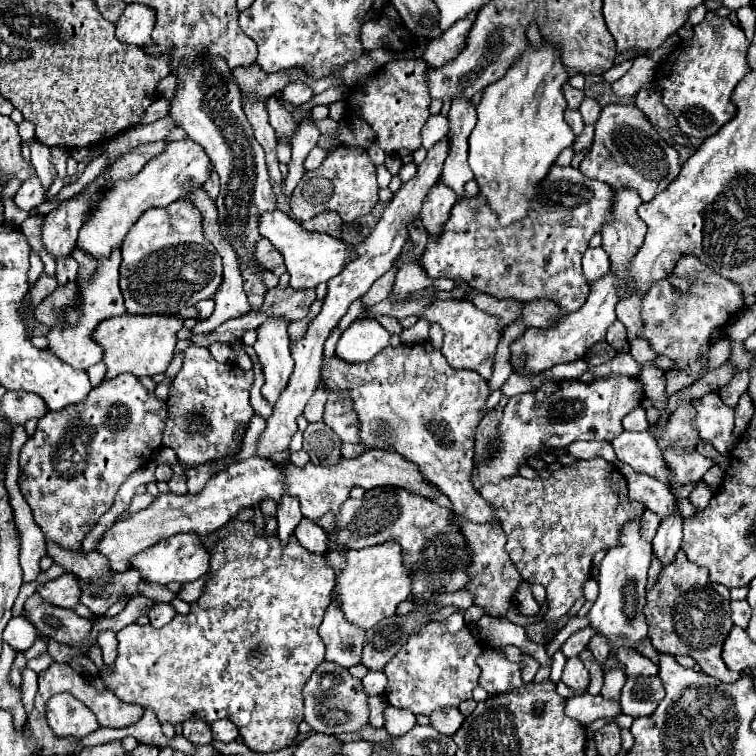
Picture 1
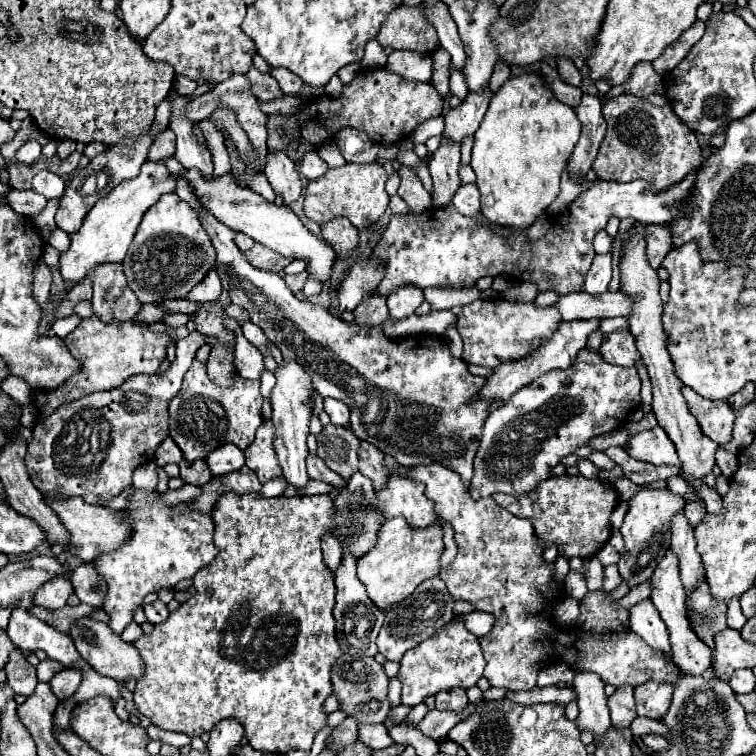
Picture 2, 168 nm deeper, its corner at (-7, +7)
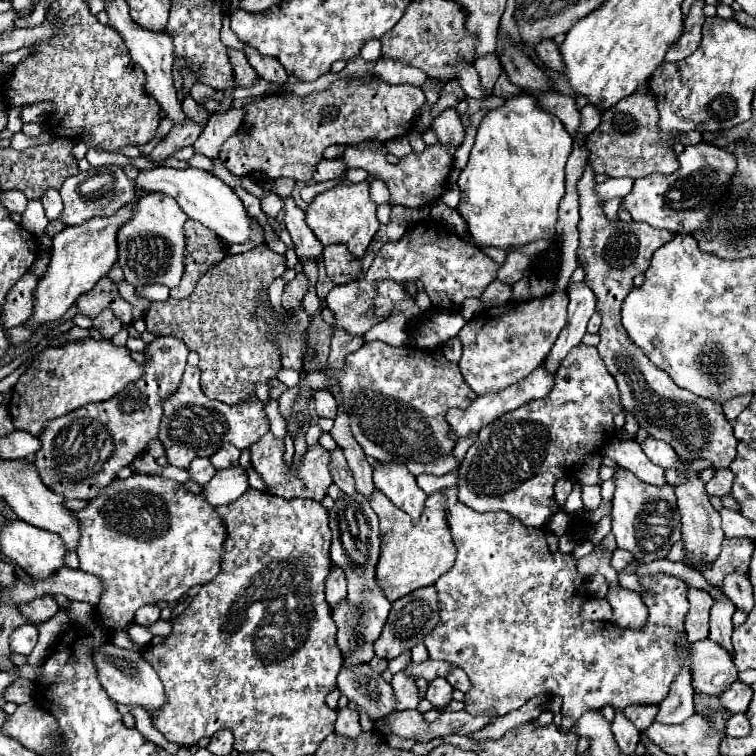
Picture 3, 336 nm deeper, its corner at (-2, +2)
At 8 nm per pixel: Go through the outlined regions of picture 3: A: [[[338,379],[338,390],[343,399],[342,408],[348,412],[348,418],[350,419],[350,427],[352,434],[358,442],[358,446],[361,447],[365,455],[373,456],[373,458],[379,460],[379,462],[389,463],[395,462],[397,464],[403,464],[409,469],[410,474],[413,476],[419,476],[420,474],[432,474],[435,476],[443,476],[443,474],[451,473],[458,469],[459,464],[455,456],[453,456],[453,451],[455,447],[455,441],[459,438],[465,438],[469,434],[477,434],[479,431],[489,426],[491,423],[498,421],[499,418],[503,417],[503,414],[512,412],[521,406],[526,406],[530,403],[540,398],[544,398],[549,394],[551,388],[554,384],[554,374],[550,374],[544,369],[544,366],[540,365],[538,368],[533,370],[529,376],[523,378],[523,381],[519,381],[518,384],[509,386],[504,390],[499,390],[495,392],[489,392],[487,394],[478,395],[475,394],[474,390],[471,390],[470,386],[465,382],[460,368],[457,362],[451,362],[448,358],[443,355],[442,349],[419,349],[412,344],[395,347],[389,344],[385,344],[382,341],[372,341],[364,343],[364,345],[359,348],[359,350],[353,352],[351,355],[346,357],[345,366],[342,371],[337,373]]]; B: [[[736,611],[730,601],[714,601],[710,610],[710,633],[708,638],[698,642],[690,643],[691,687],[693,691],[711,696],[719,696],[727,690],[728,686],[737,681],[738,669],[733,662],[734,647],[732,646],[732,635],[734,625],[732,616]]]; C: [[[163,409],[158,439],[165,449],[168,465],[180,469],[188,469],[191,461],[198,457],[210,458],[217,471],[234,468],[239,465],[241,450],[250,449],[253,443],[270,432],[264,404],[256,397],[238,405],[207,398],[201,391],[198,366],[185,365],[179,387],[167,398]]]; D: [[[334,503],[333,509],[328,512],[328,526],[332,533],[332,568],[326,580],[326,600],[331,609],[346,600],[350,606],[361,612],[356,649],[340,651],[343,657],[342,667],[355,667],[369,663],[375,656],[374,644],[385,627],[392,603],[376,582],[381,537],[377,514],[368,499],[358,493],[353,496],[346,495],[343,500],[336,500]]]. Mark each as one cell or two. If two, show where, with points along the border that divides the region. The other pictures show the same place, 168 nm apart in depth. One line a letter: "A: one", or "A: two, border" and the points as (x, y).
A: two, border (478, 395), (465, 408), (452, 407), (445, 413), (444, 419), (454, 441)
B: two, border (708, 638), (718, 643), (733, 658)
C: two, border (241, 449), (233, 444), (224, 444), (209, 457)
D: two, border (332, 565), (336, 565), (343, 572), (347, 585), (346, 599)

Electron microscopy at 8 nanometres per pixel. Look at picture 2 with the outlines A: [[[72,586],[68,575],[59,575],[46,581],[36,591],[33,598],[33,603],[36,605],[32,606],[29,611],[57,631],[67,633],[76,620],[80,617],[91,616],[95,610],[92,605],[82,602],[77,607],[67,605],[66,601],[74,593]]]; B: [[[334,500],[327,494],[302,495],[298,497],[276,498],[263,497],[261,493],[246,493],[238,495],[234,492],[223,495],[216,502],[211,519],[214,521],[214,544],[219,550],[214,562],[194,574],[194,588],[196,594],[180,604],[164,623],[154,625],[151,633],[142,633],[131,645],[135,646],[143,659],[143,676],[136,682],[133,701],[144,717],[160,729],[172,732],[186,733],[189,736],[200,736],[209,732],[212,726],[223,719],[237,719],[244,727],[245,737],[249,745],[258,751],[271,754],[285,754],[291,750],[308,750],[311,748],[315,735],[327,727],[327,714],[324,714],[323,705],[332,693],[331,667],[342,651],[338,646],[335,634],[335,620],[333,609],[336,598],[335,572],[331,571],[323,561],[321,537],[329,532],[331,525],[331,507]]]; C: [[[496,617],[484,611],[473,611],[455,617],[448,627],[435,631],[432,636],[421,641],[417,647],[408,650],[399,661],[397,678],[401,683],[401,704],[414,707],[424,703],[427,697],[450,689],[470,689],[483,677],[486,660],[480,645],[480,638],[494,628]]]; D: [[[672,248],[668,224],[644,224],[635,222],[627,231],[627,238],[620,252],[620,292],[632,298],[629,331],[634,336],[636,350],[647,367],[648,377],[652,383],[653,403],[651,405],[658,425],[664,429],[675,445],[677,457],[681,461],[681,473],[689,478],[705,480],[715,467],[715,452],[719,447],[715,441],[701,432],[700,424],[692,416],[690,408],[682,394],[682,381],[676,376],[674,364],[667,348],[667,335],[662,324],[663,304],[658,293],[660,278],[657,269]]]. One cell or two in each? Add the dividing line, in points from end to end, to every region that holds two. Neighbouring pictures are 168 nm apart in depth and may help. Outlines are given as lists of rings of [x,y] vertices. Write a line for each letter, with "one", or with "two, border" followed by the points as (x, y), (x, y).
A: two, border (66, 604), (54, 610), (36, 605)
B: one
C: two, border (460, 616), (464, 625), (479, 638)
D: two, border (648, 224), (644, 235), (646, 255), (648, 262), (656, 270)

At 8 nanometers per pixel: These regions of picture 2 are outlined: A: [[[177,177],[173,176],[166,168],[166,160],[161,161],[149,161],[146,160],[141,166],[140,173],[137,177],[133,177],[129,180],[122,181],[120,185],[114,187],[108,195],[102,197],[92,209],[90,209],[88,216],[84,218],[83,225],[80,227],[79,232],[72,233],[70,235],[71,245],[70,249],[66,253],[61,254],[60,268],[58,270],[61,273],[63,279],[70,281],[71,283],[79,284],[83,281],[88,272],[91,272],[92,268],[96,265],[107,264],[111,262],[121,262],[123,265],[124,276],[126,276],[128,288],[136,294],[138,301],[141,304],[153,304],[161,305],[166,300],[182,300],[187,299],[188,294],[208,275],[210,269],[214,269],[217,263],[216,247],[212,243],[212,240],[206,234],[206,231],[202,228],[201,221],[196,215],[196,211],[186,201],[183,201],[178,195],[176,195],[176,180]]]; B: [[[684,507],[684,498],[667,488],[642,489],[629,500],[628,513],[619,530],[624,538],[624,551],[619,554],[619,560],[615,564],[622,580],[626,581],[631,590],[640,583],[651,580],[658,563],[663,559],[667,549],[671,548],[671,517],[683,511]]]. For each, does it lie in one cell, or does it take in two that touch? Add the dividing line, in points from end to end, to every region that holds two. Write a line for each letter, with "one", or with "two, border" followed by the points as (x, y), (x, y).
A: two, border (174, 192), (163, 194), (142, 216), (121, 262)
B: one

